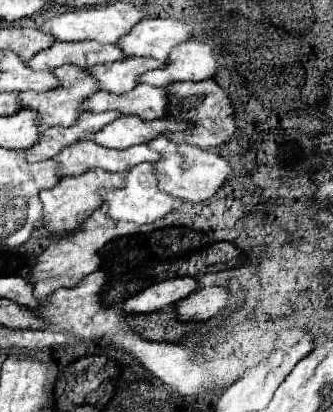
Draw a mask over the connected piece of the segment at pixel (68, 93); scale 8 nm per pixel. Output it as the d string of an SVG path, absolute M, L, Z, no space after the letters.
M65 65L65 67L57 67L53 69L53 75L59 79L59 87L57 89L49 89L49 91L43 91L43 93L33 93L33 91L25 91L25 93L19 93L19 103L21 107L27 107L27 109L33 109L37 111L39 115L39 123L41 127L53 127L53 125L63 125L63 127L69 127L75 123L79 111L77 107L81 107L81 103L97 91L97 83L93 83L93 77L81 69L81 67L75 67L75 65Z

